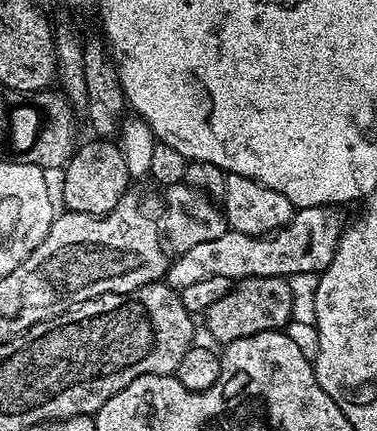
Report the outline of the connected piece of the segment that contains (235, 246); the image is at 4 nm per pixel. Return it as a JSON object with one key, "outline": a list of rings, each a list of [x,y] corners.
{"outline":[[[308,206],[299,208],[286,226],[264,236],[228,230],[205,244],[179,252],[169,264],[164,282],[180,290],[208,277],[226,277],[233,281],[250,276],[282,276],[290,278],[306,272],[319,275],[329,267],[336,252],[341,232],[346,226],[339,206]]]}

